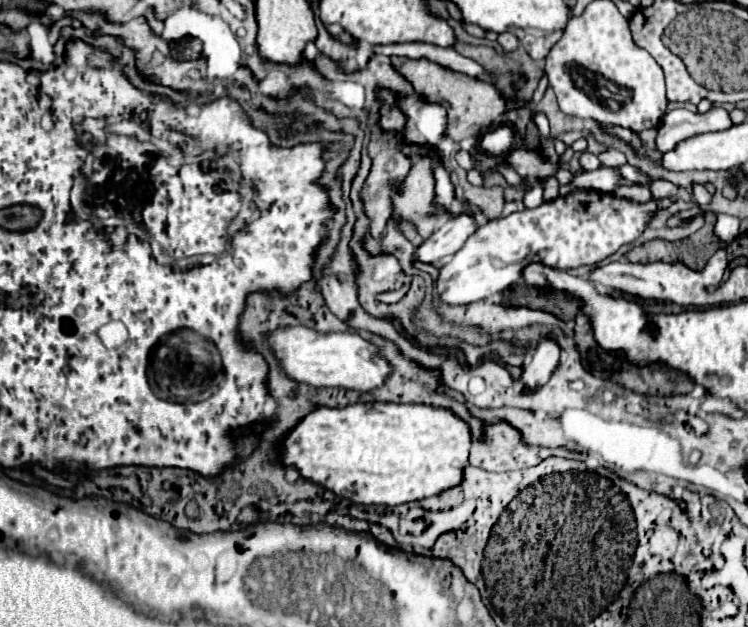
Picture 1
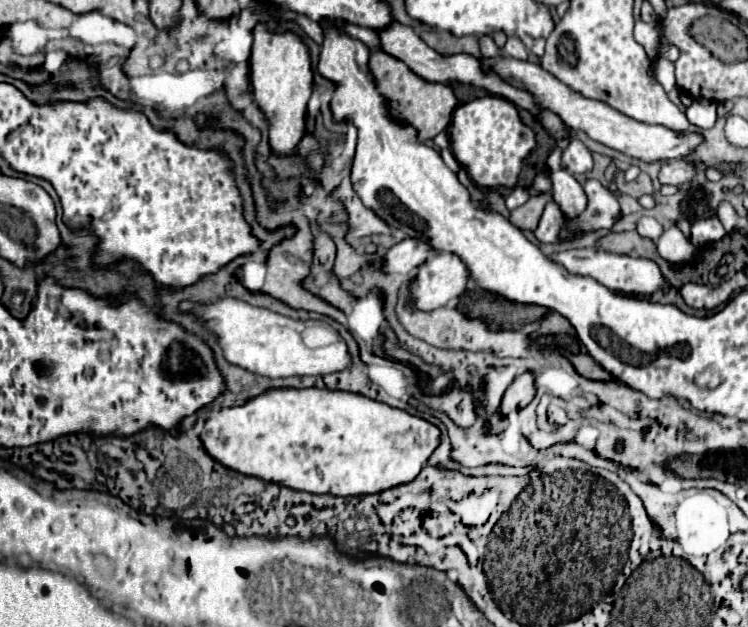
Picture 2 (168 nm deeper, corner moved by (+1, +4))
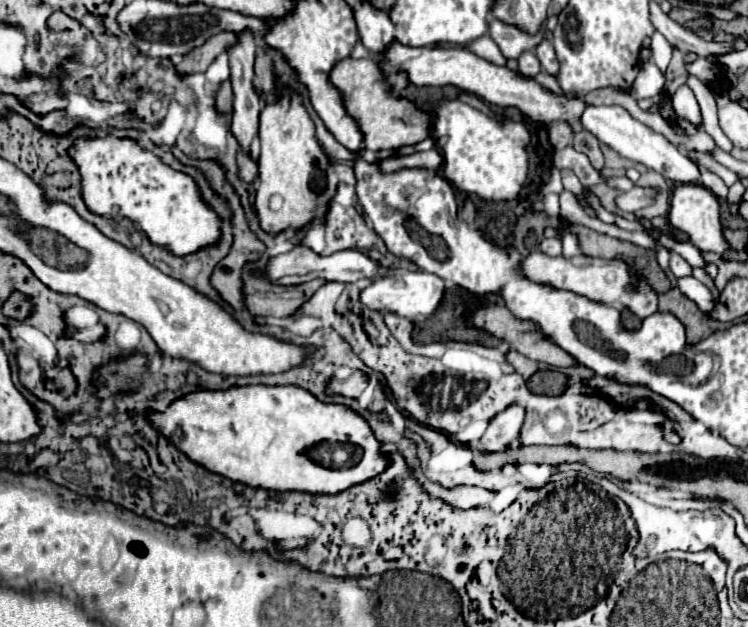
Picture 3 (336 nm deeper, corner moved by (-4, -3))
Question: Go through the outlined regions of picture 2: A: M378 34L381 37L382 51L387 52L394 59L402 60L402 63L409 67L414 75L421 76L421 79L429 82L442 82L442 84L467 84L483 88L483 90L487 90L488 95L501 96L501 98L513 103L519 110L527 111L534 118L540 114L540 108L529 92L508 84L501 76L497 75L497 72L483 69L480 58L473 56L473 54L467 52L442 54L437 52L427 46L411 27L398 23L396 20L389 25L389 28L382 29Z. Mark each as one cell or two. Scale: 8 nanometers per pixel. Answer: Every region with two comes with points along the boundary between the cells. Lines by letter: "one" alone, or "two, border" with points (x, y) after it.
A: one

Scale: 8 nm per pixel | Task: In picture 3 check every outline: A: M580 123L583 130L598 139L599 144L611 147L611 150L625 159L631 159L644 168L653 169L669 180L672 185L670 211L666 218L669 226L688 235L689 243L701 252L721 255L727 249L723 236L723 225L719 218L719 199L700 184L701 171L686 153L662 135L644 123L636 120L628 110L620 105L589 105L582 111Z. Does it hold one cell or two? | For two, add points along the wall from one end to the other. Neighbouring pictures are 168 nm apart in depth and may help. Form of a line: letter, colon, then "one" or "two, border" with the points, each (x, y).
A: two, border (699, 184), (675, 183), (672, 185)

